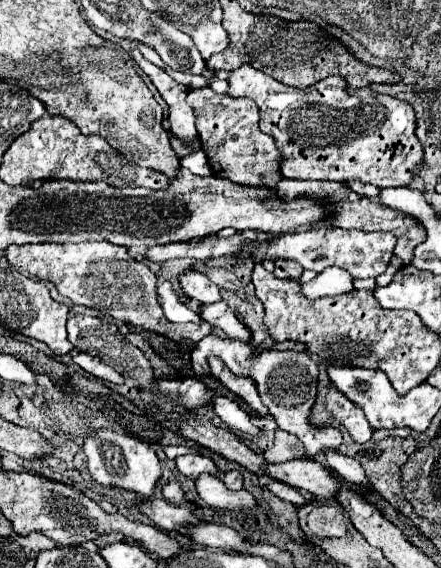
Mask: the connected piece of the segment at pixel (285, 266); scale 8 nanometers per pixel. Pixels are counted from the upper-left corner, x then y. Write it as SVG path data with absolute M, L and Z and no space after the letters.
M275 259L275 277L279 279L293 279L299 281L303 275L303 269L299 263L291 263L287 259Z

